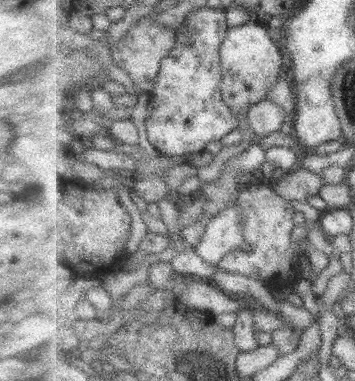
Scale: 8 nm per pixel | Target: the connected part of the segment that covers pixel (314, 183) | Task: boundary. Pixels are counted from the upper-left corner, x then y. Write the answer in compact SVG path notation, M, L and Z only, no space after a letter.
M298 166L290 173L286 173L282 181L275 183L273 187L279 195L289 201L305 202L313 195L320 195L325 186L321 172L314 173Z

